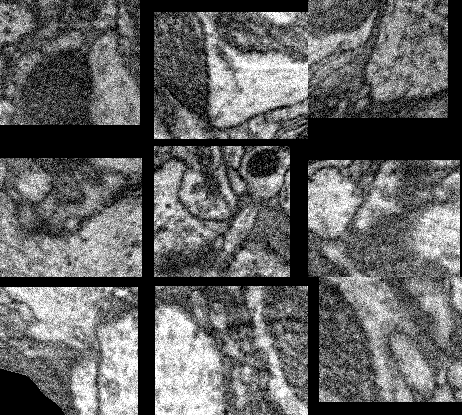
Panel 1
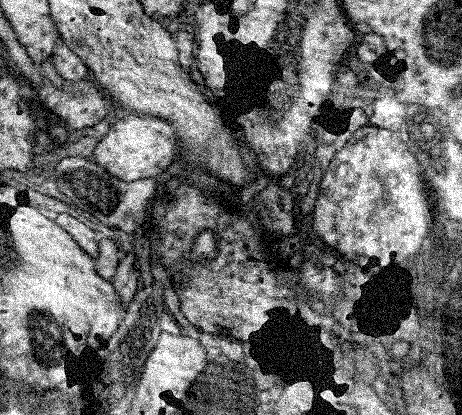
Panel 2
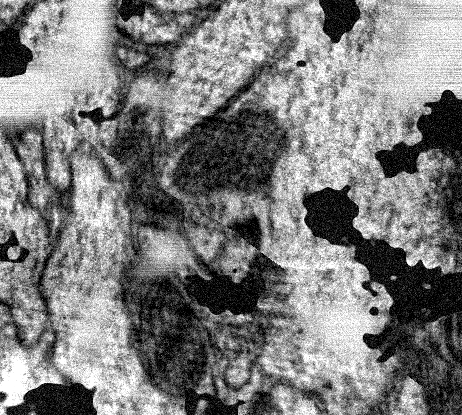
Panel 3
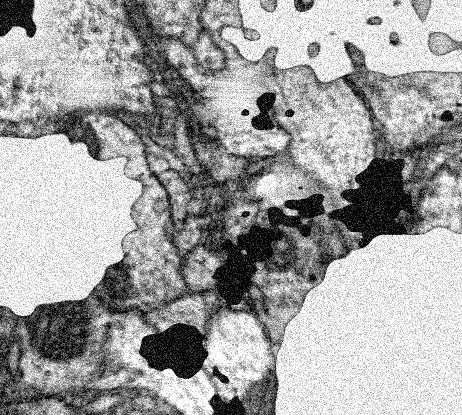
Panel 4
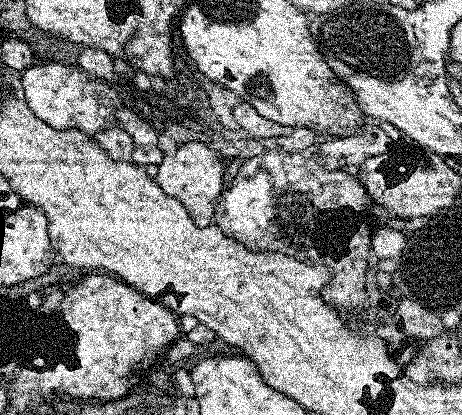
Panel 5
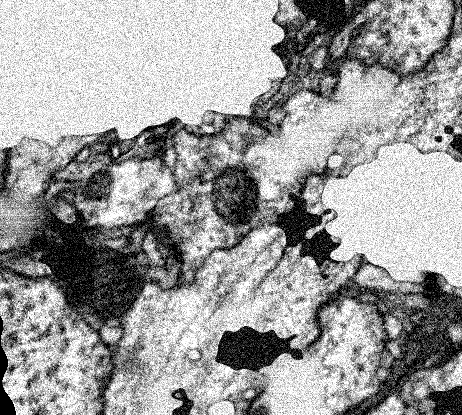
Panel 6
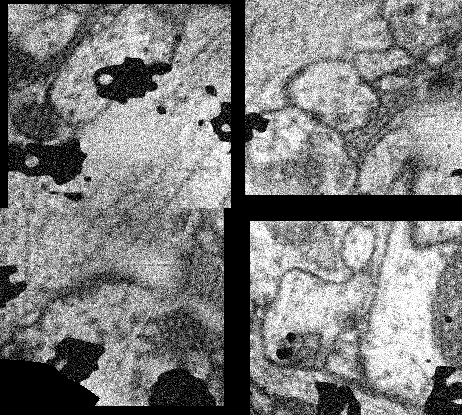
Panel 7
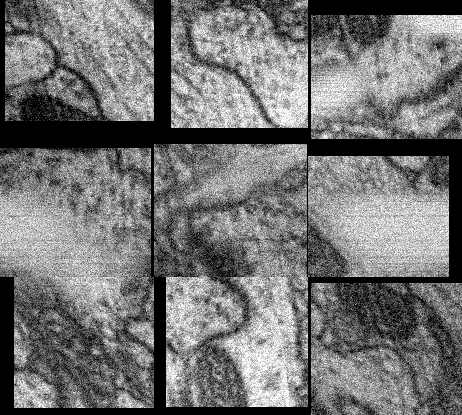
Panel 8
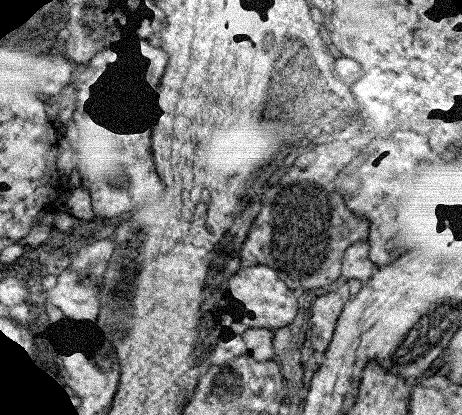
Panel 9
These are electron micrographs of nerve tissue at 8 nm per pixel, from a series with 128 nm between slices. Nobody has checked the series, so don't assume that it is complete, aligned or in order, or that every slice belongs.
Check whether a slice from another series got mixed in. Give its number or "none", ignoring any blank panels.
3

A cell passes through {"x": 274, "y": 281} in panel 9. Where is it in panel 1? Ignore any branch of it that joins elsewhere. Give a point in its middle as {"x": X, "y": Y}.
{"x": 326, "y": 200}

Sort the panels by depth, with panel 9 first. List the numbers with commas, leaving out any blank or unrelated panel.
9, 8, 7, 6, 5, 4, 2, 1

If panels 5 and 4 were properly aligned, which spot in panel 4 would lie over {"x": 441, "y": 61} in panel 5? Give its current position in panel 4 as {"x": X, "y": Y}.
{"x": 60, "y": 396}

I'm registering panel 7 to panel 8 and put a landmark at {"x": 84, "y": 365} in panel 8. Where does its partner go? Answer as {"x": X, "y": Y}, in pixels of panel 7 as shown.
{"x": 457, "y": 68}

